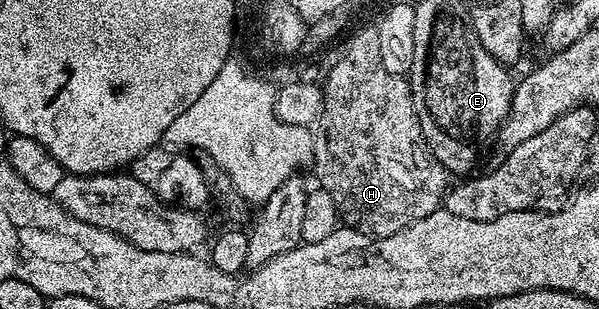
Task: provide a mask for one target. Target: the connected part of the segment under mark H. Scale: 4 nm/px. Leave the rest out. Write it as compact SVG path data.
M376 26L362 31L361 35L349 35L346 40L345 48L340 49L323 82L325 100L323 113L315 124L311 168L321 182L320 190L331 193L340 222L382 239L407 230L415 221L439 210L447 195L447 172L423 137L408 78L383 69Z

